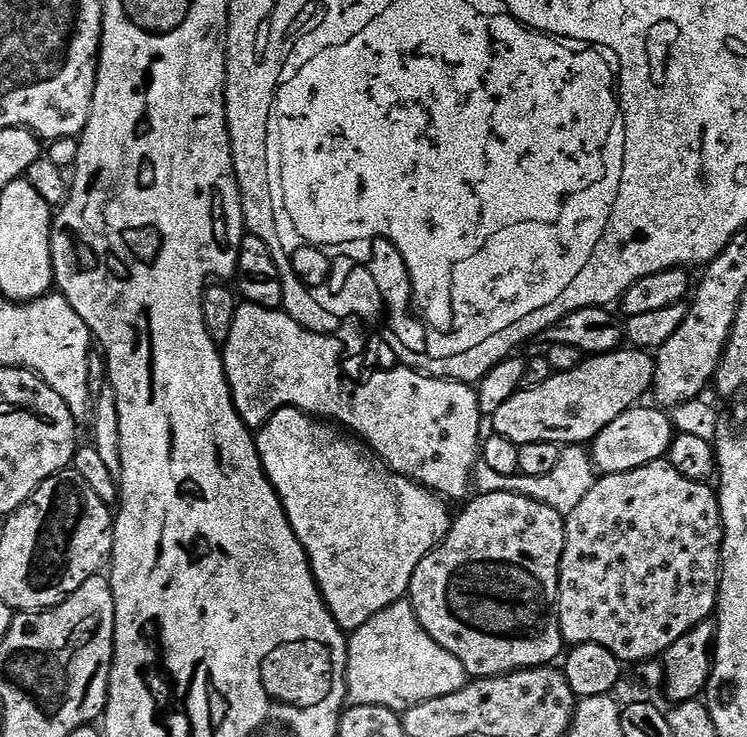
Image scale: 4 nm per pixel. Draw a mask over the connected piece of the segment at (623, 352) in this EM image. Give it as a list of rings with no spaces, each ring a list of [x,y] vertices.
[[[631,346],[600,355],[589,355],[581,359],[580,365],[574,370],[555,373],[546,382],[533,388],[521,387],[509,400],[502,402],[502,406],[498,406],[498,410],[490,418],[491,431],[502,438],[510,438],[510,442],[519,445],[530,442],[550,442],[561,446],[587,445],[596,439],[601,430],[610,426],[610,422],[614,422],[618,414],[637,407],[647,392],[649,395],[655,373],[655,359],[647,351]]]

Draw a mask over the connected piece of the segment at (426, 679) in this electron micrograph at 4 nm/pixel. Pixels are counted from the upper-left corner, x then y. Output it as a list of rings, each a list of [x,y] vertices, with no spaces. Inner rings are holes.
[[[407,599],[374,614],[366,626],[348,636],[347,703],[351,706],[386,706],[404,713],[427,700],[454,694],[469,683],[462,662],[454,658],[418,622]]]

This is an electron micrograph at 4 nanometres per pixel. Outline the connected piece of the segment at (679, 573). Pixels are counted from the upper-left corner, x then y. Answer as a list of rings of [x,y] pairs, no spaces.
[[[667,459],[655,460],[646,466],[638,466],[638,470],[626,470],[618,474],[604,474],[595,481],[593,488],[586,498],[574,507],[572,513],[566,516],[564,522],[564,553],[560,559],[560,598],[558,607],[560,610],[560,629],[564,635],[564,643],[568,646],[578,644],[597,644],[598,646],[606,646],[606,650],[610,650],[610,654],[614,654],[621,662],[628,660],[633,666],[639,665],[641,662],[655,660],[663,657],[670,646],[674,646],[674,642],[678,642],[678,638],[682,638],[682,634],[686,634],[690,630],[694,630],[694,626],[698,626],[706,619],[709,619],[716,611],[716,596],[720,593],[720,551],[722,550],[722,542],[724,541],[724,527],[722,526],[722,518],[720,517],[720,497],[715,491],[711,492],[708,484],[699,484],[690,478],[682,478],[682,474],[678,474],[678,470],[674,470],[674,466],[670,466]]]

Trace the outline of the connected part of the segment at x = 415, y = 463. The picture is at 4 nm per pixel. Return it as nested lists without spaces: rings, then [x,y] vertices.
[[[247,302],[241,303],[236,309],[236,313],[234,314],[234,326],[230,326],[230,334],[227,340],[223,341],[222,344],[222,355],[224,358],[224,373],[228,379],[228,389],[232,391],[232,401],[236,407],[237,414],[239,414],[242,418],[242,422],[249,430],[259,430],[278,410],[282,410],[283,408],[297,408],[306,413],[307,416],[314,416],[325,422],[335,422],[341,429],[355,434],[363,443],[367,444],[388,467],[392,468],[398,474],[410,478],[416,484],[422,485],[422,487],[428,489],[428,491],[436,493],[437,496],[447,498],[449,501],[460,499],[460,501],[463,501],[465,497],[469,495],[470,487],[473,485],[473,467],[478,461],[478,453],[482,448],[482,431],[480,432],[482,413],[480,411],[480,403],[476,397],[477,389],[473,387],[473,385],[464,384],[460,380],[430,376],[407,366],[395,366],[396,368],[390,369],[389,372],[382,373],[380,381],[378,381],[377,384],[352,385],[351,382],[347,380],[349,377],[336,366],[336,350],[332,340],[312,336],[306,326],[294,322],[294,318],[290,318],[288,313],[283,310],[263,308],[257,304],[249,304]]]

